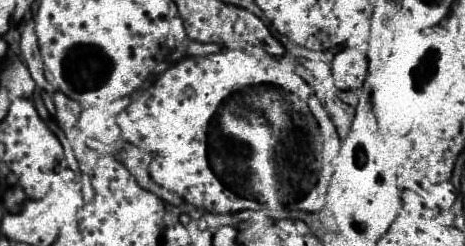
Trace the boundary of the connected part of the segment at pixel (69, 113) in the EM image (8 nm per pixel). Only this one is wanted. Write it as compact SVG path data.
M60 91L52 95L54 103L56 103L56 121L58 123L76 123L78 115L80 115L80 107L76 101L68 99L66 95L62 95Z

